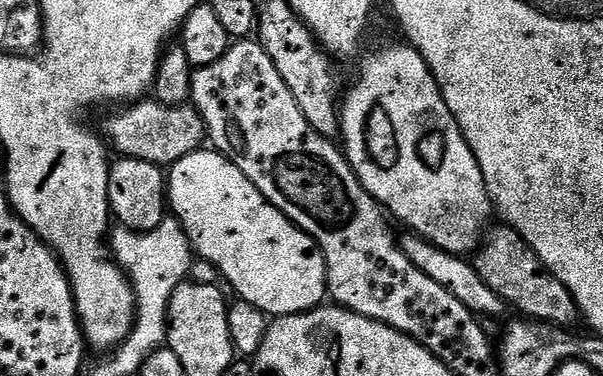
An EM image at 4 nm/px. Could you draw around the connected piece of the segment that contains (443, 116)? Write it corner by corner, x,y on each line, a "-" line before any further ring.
409,44
401,45
386,46
368,55
358,70
354,87
347,94
345,91
340,106
340,138
346,141
346,161
362,187
378,201
387,215
395,214
409,233
428,240
449,254
473,255
484,237
484,231
491,225
490,214
495,213
484,184
484,172
480,172
480,164
472,148
468,148
464,132
460,132
456,116
448,112
448,104
444,104
444,96
424,56
420,56
420,52

